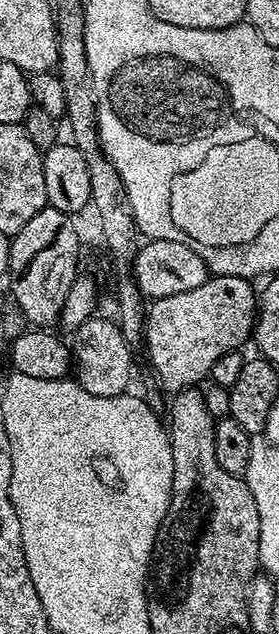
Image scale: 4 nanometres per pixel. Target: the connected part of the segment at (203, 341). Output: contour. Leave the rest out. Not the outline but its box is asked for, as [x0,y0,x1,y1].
[143,275,259,394]

